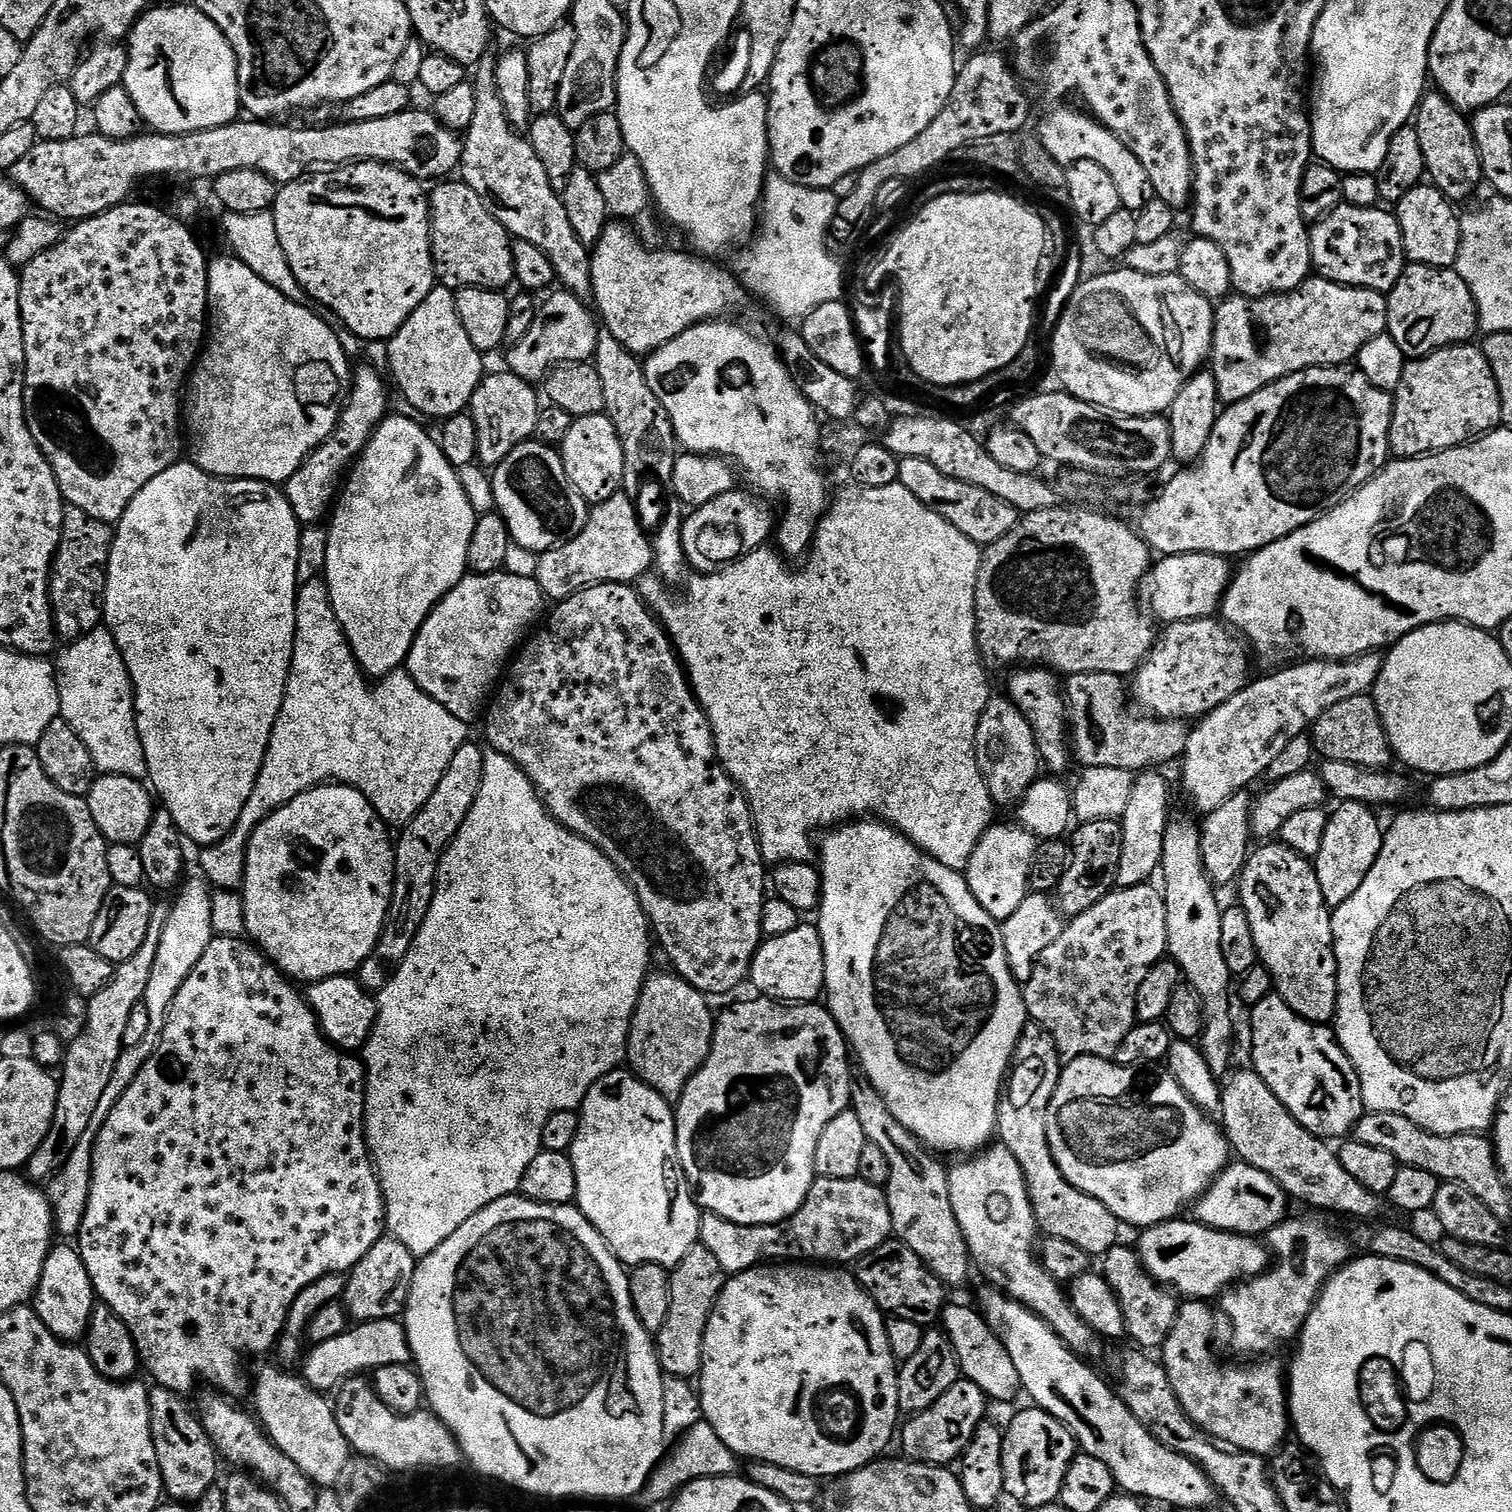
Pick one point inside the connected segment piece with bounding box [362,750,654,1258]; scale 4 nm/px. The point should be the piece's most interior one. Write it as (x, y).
(517, 997)

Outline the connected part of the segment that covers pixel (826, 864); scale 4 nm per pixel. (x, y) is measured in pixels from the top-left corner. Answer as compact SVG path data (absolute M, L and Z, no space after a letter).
M860 818L855 822L833 827L825 836L828 837L821 844L819 841L818 844L818 867L820 869L820 877L822 878L822 894L820 895L820 906L818 909L818 917L820 916L820 920L818 919L818 927L820 937L822 938L822 950L824 951L824 992L826 993L826 1000L828 996L826 1007L832 1013L832 1017L836 1019L836 1024L840 1028L840 1031L843 1032L844 1039L848 1041L855 1059L856 1056L860 1059L860 1064L864 1067L863 1075L876 1087L878 1094L882 1094L882 1098L886 1102L890 1114L894 1114L894 1118L898 1118L898 1122L902 1122L902 1126L906 1126L906 1130L910 1130L921 1142L927 1144L929 1148L935 1150L937 1153L964 1152L960 1154L975 1154L989 1147L997 1135L998 1123L996 1120L1000 1113L1002 1089L1005 1087L1006 1077L1009 1075L1014 1063L1016 1048L1020 1045L1020 1038L1024 1034L1024 1027L1030 1022L1028 1007L1024 1001L1022 984L1016 980L1014 974L1011 972L1011 966L1008 964L1001 921L990 918L990 914L986 914L986 910L982 910L982 906L978 906L978 898L974 898L967 879L961 873L950 870L946 866L942 866L942 862L930 858L913 840L907 840L891 824L877 822L872 818Z

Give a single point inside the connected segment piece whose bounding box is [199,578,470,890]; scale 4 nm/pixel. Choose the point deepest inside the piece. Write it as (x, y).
(390, 740)

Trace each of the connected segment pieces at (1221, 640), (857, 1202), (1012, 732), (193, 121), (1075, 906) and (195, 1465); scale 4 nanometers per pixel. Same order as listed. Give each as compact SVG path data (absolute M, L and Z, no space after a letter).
M1205 618L1203 620L1178 620L1169 623L1165 628L1168 629L1162 632L1158 642L1153 644L1147 658L1136 669L1130 680L1130 696L1141 713L1157 720L1192 722L1197 718L1207 716L1209 712L1222 706L1222 702L1234 698L1234 694L1238 694L1249 684L1249 649L1239 635L1230 631L1227 624L1216 618Z
M822 1178L812 1187L812 1192L808 1196L808 1200L798 1209L789 1220L784 1220L780 1224L759 1224L758 1226L742 1226L730 1222L721 1216L711 1214L705 1215L700 1221L700 1239L699 1243L706 1246L706 1250L710 1250L710 1254L714 1254L714 1258L718 1258L718 1266L722 1266L725 1274L735 1274L745 1272L751 1268L763 1265L765 1262L819 1262L824 1266L848 1266L853 1262L862 1259L866 1254L870 1254L870 1250L874 1250L878 1246L882 1246L893 1235L892 1214L888 1205L888 1193L883 1187L880 1188L876 1184L871 1184L865 1178L857 1178L854 1180L829 1180Z
M993 695L986 710L982 710L976 735L976 757L982 770L982 778L997 805L1019 805L1030 786L1041 779L1042 761L1034 730L1030 730L1030 722L1026 722L1022 710L1018 710L1018 706L1014 706L1007 695Z
M176 4L173 8L149 7L137 20L126 37L126 74L122 87L134 98L138 114L152 132L164 132L168 136L181 136L187 132L210 130L223 124L231 124L241 115L240 75L236 55L230 42L218 30L199 7L187 8Z
M1119 819L1086 821L1081 823L1078 828L1080 829L1076 833L1074 833L1075 831L1071 833L1073 836L1072 840L1070 839L1068 865L1054 893L1054 900L1060 912L1068 918L1090 910L1090 906L1102 902L1102 898L1106 898L1109 892L1117 887L1118 862L1122 858L1122 826Z
M156 1386L149 1391L148 1397L152 1411L150 1430L154 1438L154 1450L158 1450L158 1466L162 1470L164 1491L176 1502L198 1501L218 1480L216 1445L206 1434L204 1424L194 1411L193 1405L191 1408L181 1393Z

